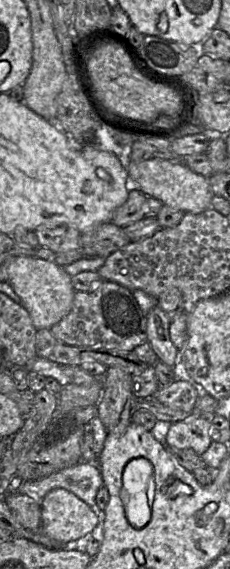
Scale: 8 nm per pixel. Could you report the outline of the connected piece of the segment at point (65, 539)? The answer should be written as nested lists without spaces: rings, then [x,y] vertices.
[[[62,488],[49,491],[40,507],[40,528],[47,536],[64,544],[63,549],[76,549],[76,544],[86,540],[99,523],[99,515],[90,506],[74,494]]]

